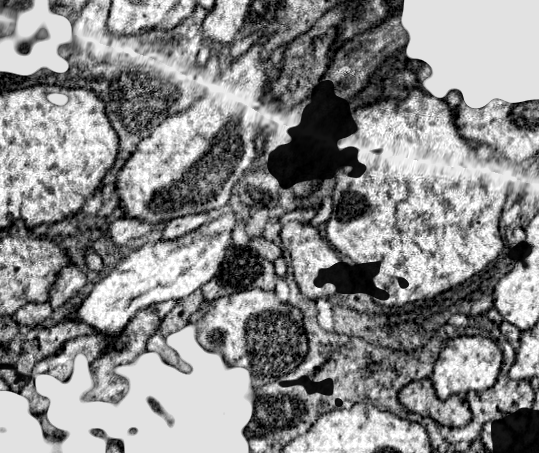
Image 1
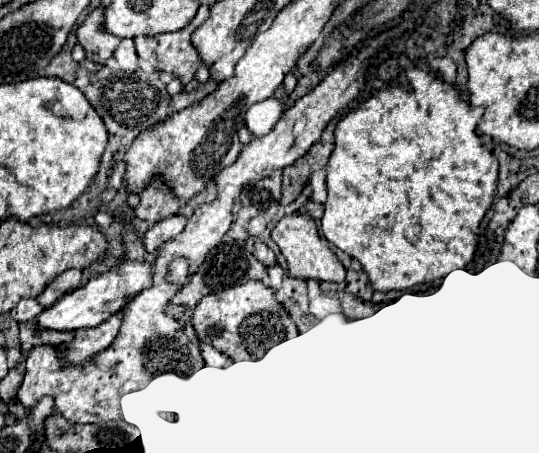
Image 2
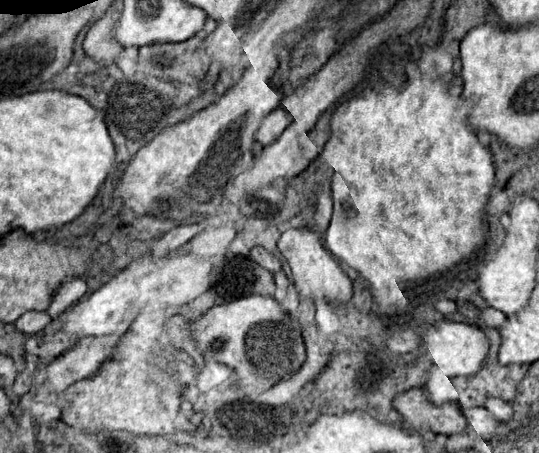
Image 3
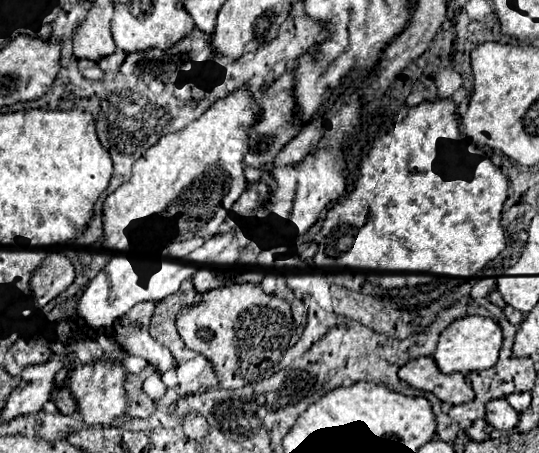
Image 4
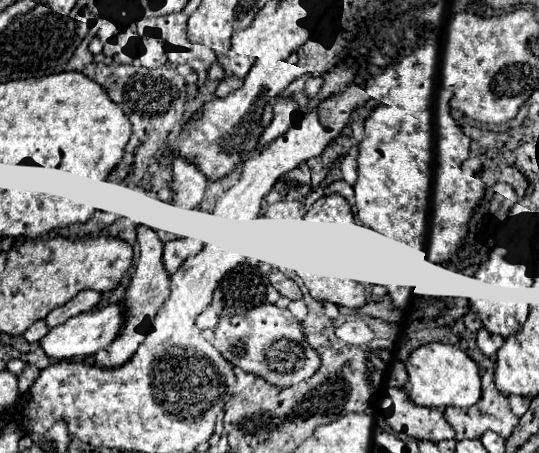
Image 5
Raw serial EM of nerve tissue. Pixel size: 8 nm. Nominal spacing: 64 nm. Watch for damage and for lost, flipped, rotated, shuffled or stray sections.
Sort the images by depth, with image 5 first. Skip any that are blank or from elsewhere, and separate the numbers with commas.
5, 2, 3, 1, 4

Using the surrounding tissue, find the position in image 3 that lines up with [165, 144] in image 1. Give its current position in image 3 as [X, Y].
[165, 153]

